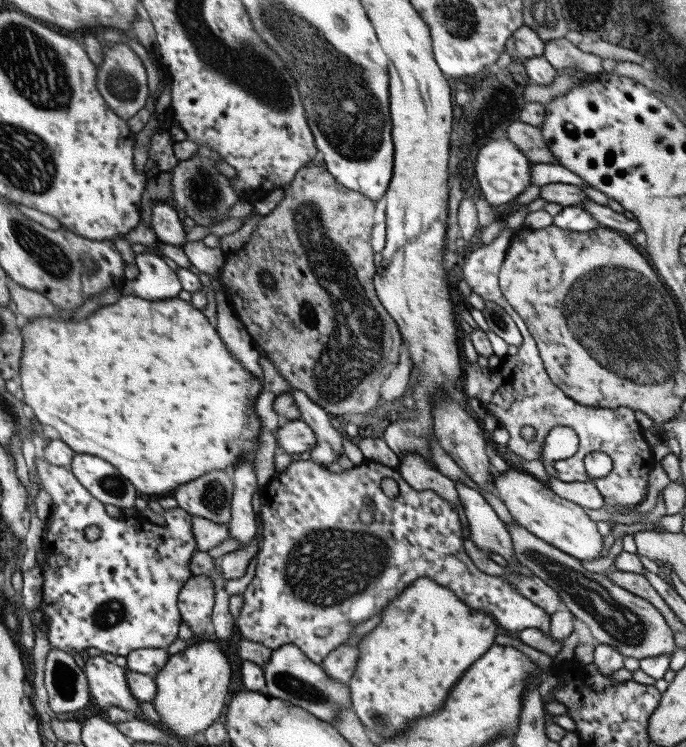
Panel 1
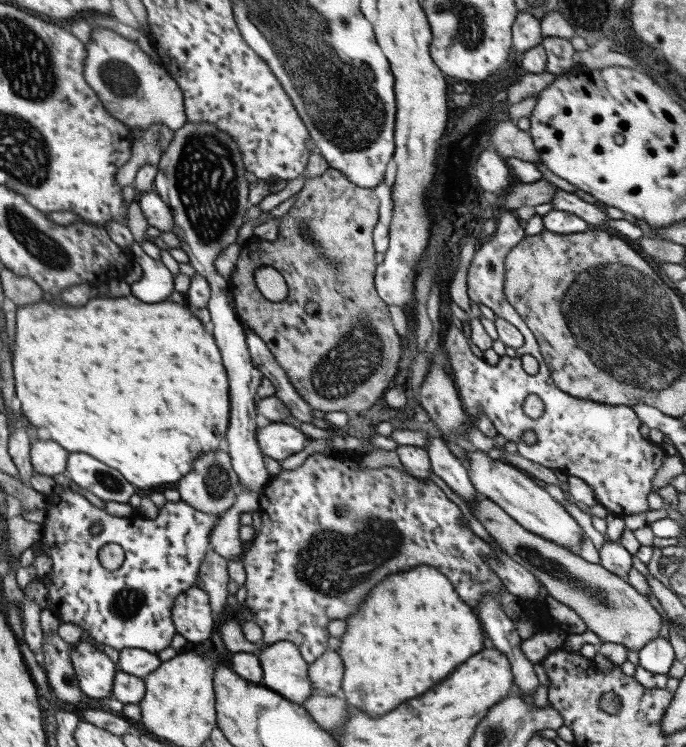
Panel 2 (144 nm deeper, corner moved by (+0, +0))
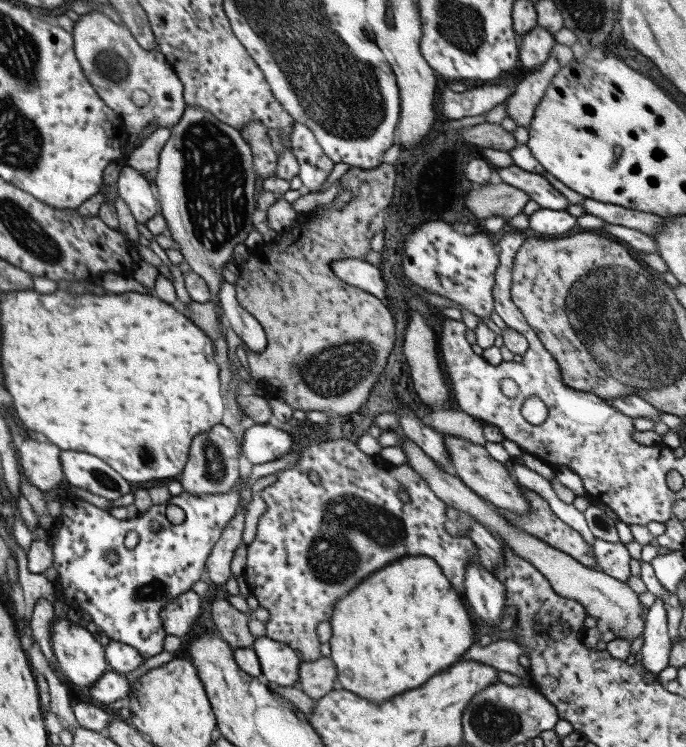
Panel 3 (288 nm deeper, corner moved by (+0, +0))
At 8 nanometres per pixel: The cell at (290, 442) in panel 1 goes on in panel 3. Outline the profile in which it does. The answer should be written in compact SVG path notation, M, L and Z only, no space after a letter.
M271 422L255 424L243 432L241 454L251 464L261 464L261 462L283 458L285 454L289 454L291 446L293 446L293 440L287 428L273 426Z

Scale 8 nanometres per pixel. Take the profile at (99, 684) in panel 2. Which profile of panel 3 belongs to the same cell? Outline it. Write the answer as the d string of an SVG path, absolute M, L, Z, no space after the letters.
M55 618L55 624L51 628L51 650L53 650L57 666L61 668L65 680L69 682L69 686L77 686L77 688L97 686L97 680L105 672L109 672L109 666L105 660L105 648L101 648L101 644L95 640L95 636L91 636L79 624L69 624L67 620Z

